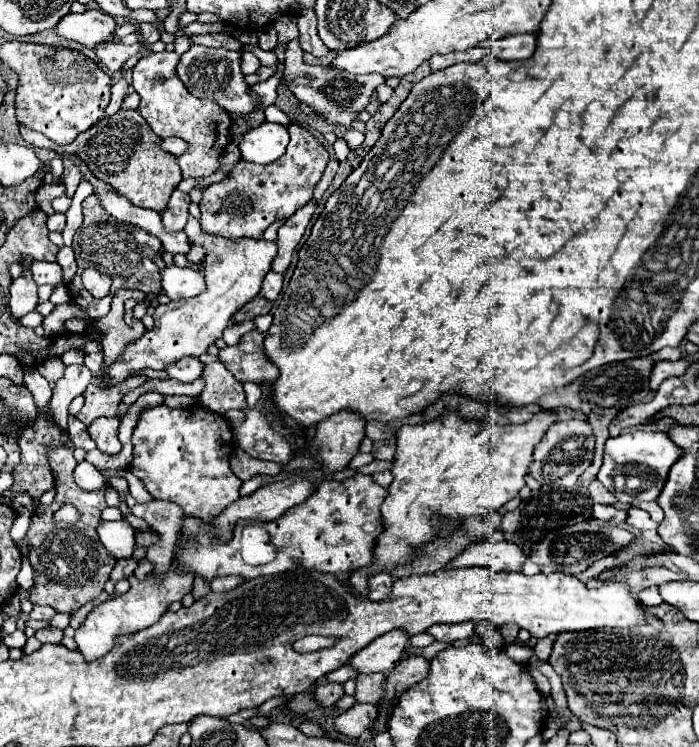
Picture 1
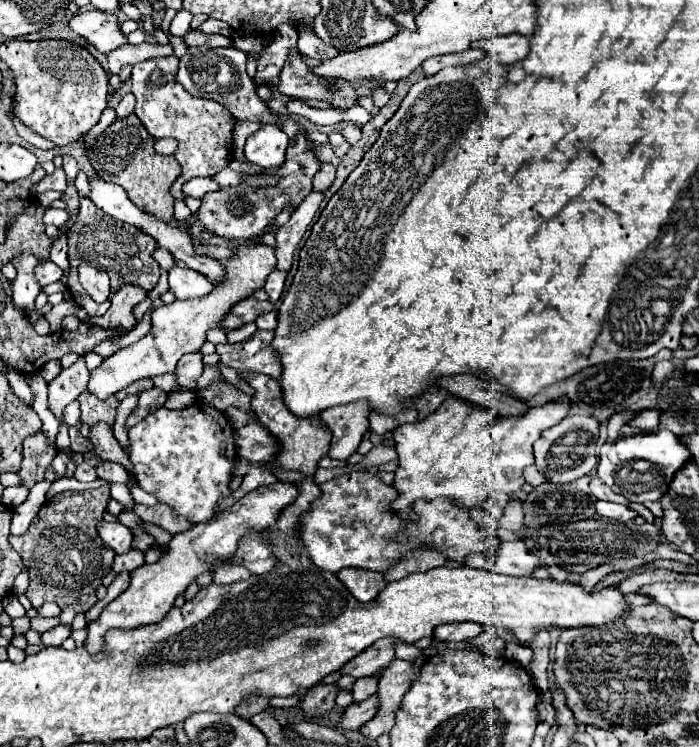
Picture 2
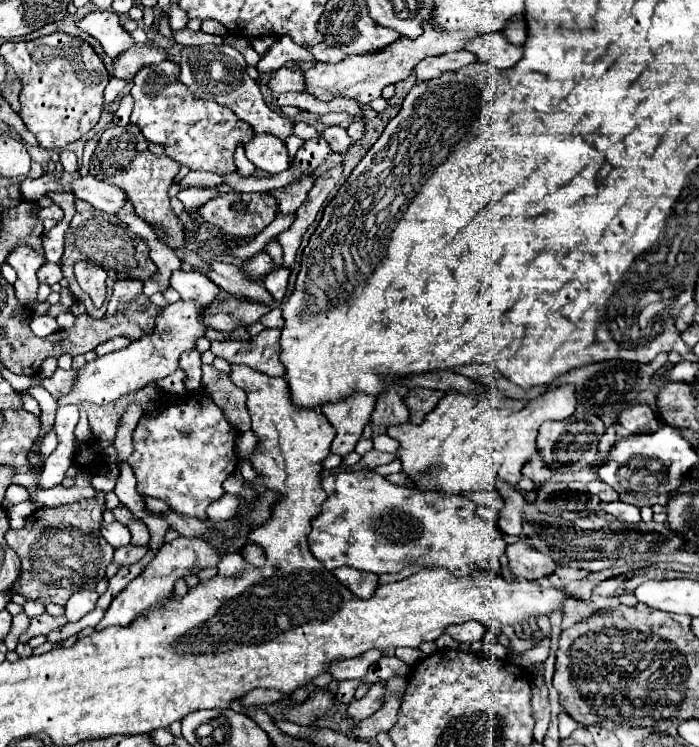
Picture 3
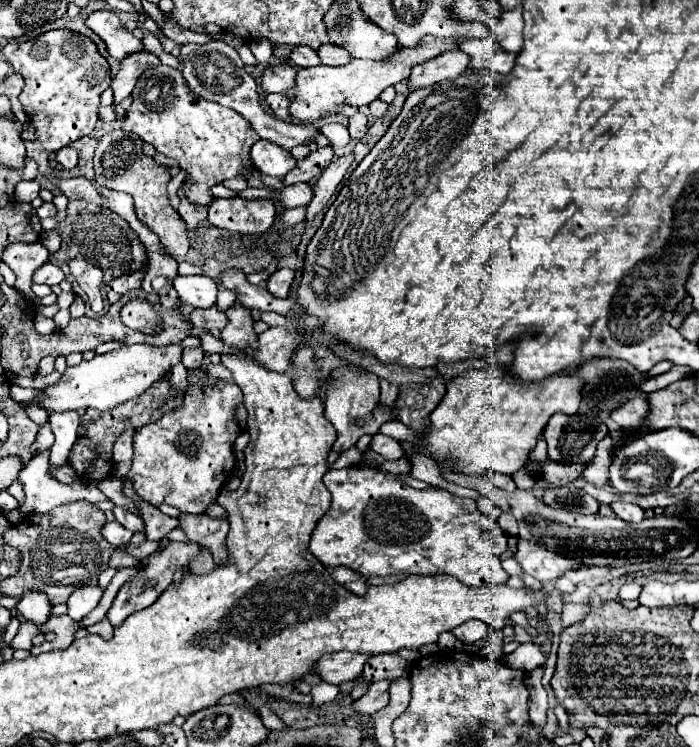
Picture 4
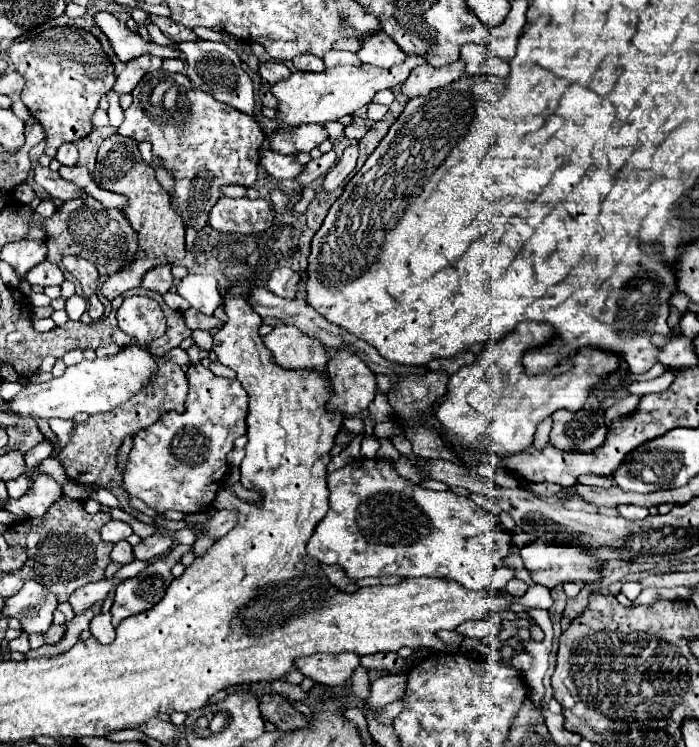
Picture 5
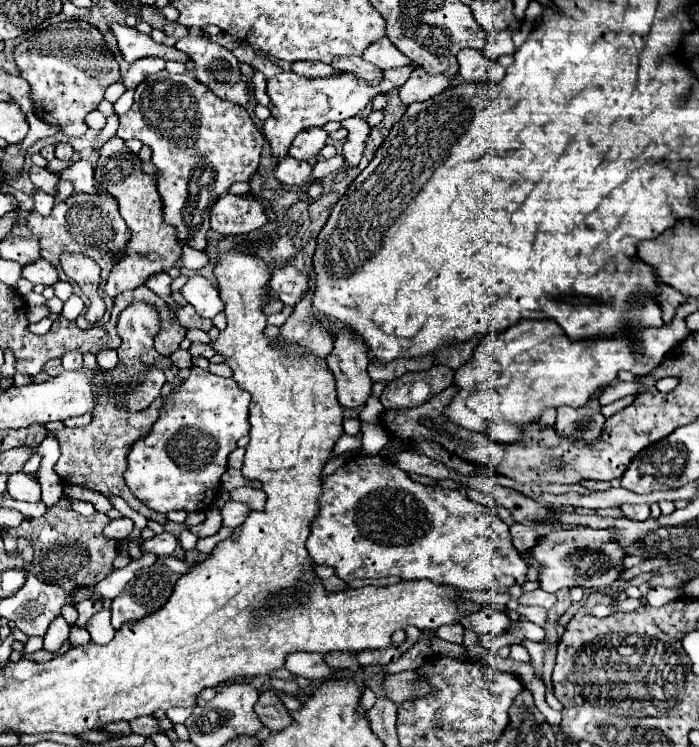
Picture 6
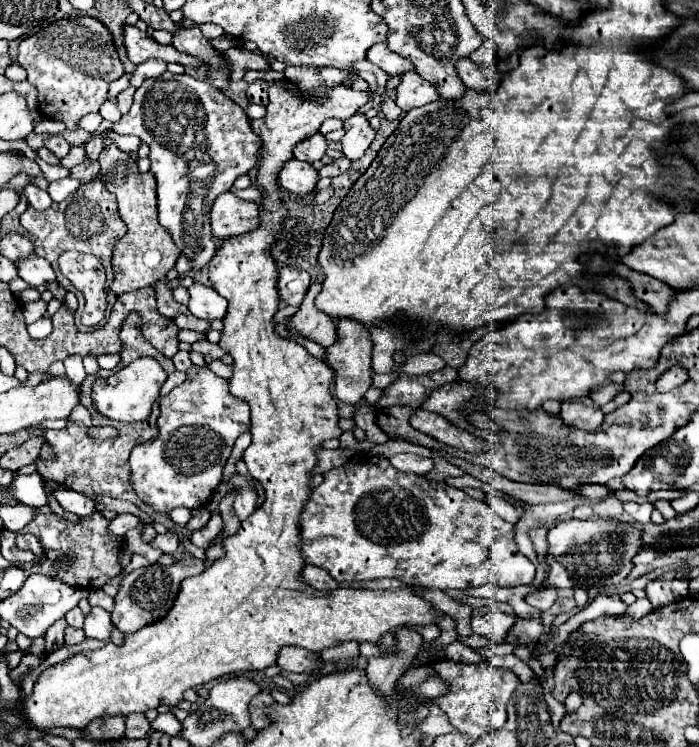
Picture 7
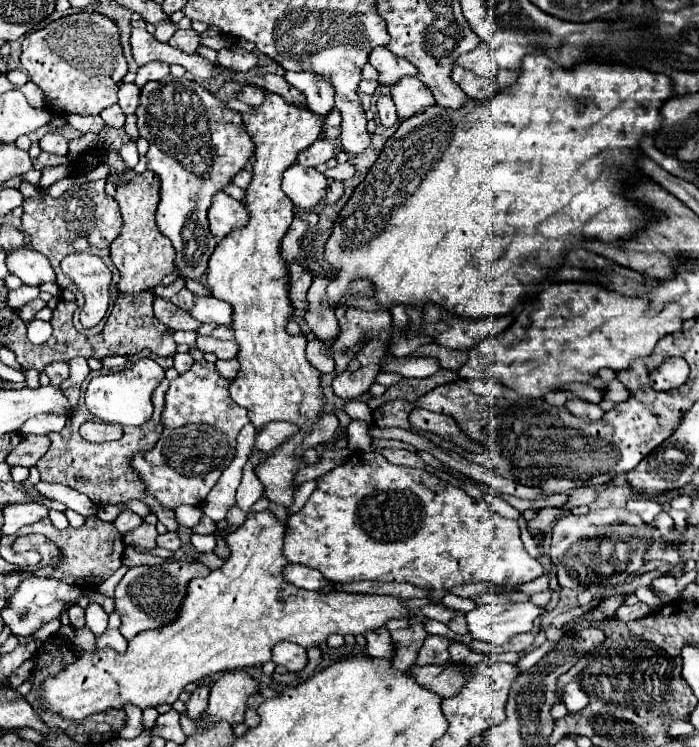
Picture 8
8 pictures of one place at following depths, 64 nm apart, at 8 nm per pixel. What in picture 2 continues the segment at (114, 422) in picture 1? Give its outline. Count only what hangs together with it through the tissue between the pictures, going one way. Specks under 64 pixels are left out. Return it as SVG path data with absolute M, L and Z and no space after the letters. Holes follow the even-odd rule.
M96 424L90 428L90 440L94 444L94 452L110 462L120 462L128 474L132 476L132 464L128 462L128 456L122 452L116 436L114 436L114 428L108 424Z

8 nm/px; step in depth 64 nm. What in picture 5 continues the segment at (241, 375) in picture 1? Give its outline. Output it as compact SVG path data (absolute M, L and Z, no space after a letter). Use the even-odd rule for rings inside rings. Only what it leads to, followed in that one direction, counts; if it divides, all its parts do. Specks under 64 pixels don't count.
M276 326L262 340L272 354L272 360L282 368L322 368L328 362L326 348L318 340L302 334L296 326ZM194 330L194 332L192 332L192 338L194 338L194 342L196 342L200 348L204 348L204 350L212 352L214 340L212 340L210 332L206 332L206 330Z

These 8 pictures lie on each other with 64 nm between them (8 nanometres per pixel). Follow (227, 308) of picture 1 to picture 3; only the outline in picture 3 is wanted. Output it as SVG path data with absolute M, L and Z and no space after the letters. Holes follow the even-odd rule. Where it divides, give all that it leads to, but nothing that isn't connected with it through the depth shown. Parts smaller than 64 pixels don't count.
M258 252L254 254L252 258L248 258L240 270L244 272L244 276L250 280L250 282L260 282L266 278L266 274L270 274L274 270L274 260L268 252ZM194 300L192 302L168 304L166 308L160 310L160 314L156 318L156 328L150 334L132 342L128 348L122 348L122 350L112 352L112 354L100 356L94 362L86 364L78 372L74 390L68 396L64 396L58 402L58 406L80 404L84 400L90 400L98 406L104 406L104 404L114 402L116 398L120 398L128 392L134 392L134 390L142 388L148 382L154 382L158 378L164 378L168 374L176 372L180 354L186 352L186 350L194 350L196 340L204 336L206 326L200 322L202 314L204 314L204 306L200 306Z

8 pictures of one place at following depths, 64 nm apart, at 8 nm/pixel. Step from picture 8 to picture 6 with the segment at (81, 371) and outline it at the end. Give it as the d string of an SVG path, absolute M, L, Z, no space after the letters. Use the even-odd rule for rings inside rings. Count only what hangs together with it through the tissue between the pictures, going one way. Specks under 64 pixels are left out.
M68 352L62 356L62 366L66 370L74 370L74 368L80 368L82 366L82 354L80 352Z

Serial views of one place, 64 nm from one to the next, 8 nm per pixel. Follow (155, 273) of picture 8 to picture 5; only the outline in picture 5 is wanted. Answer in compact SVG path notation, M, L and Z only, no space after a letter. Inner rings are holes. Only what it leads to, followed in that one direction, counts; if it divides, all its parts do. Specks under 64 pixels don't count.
M112 134L102 142L98 150L98 158L96 158L94 182L104 190L128 196L128 208L124 208L124 216L130 220L132 228L138 232L140 256L136 256L136 260L124 272L112 274L102 286L102 294L108 300L114 300L122 292L140 286L142 276L156 264L166 264L166 262L174 264L182 260L186 256L186 242L184 242L186 228L180 214L176 214L176 210L172 208L168 192L156 180L156 170L142 160L138 152L138 142L134 138Z

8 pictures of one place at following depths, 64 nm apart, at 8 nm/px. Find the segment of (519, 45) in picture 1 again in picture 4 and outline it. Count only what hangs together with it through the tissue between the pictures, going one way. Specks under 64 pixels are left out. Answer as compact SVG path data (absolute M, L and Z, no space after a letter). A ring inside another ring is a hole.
M468 38L460 44L460 50L466 52L472 58L470 68L488 68L498 74L508 74L516 62L514 52L508 52L500 48L498 44L492 44L492 40L480 40L480 38Z

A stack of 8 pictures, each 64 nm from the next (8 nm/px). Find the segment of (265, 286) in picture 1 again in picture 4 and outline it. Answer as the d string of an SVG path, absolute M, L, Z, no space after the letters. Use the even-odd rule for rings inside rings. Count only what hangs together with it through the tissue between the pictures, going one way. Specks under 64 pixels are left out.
M280 268L268 278L268 292L276 298L286 298L292 280L294 280L294 270Z

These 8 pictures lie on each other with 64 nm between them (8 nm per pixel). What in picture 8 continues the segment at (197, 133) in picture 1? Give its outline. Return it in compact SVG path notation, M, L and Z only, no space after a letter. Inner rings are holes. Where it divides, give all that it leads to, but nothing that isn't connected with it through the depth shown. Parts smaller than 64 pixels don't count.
M172 74L162 80L148 82L140 90L140 104L136 108L136 126L140 136L150 142L148 170L160 176L160 204L156 212L158 230L168 236L176 248L176 266L186 278L200 278L206 274L208 260L216 248L216 238L208 228L208 208L212 204L212 196L224 190L236 172L244 170L250 164L254 154L254 142L246 132L242 122L242 114L226 108L226 104L210 90L200 86L188 78L174 78Z

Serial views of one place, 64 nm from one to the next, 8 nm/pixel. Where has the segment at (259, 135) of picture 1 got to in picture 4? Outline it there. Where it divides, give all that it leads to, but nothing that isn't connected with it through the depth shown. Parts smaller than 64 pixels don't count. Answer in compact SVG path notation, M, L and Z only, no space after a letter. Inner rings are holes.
M258 140L250 148L250 158L252 158L252 164L256 166L256 170L260 170L262 174L268 174L268 176L276 176L276 178L282 178L284 174L288 174L296 164L290 150L280 148L278 144L274 144L270 140Z

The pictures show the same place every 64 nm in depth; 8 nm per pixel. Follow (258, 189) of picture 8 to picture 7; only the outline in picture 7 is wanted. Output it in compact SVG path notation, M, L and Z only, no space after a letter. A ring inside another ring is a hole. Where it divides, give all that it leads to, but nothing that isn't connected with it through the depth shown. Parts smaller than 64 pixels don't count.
M290 80L272 82L268 86L270 102L266 106L266 116L262 120L252 120L252 128L262 138L262 158L258 164L258 184L264 188L262 192L262 224L258 230L252 230L248 234L230 238L222 244L222 248L216 252L216 256L208 264L210 282L214 290L228 300L228 312L224 316L224 330L222 338L218 342L220 348L224 348L232 358L234 374L230 378L230 390L234 396L248 400L250 404L250 420L252 420L252 444L244 452L244 462L248 468L248 474L256 478L266 492L264 504L244 522L240 524L238 532L228 536L222 542L224 556L214 560L206 570L198 576L190 576L182 580L180 592L172 604L172 608L156 622L146 624L134 634L126 634L124 642L116 646L114 642L98 648L88 650L88 656L84 652L70 656L68 660L54 664L40 672L40 676L34 682L32 692L20 696L20 708L18 712L28 722L30 728L46 730L46 728L74 728L84 730L90 722L96 718L108 718L108 716L128 716L134 712L146 714L152 708L158 706L178 706L184 700L184 692L188 688L202 686L206 682L212 682L220 676L230 676L238 672L250 672L250 670L266 670L268 666L276 664L278 652L284 646L298 646L306 648L310 652L322 652L324 648L340 646L344 642L370 642L380 644L384 634L394 632L398 626L428 626L438 624L438 620L444 616L430 600L426 600L422 594L418 594L420 586L408 586L398 590L352 590L352 588L340 588L336 592L320 592L304 582L302 570L306 566L302 558L302 528L300 528L300 516L310 500L312 486L310 480L314 476L314 468L318 466L316 452L324 450L322 442L340 438L342 430L338 426L338 406L334 402L334 396L330 392L330 384L334 378L334 372L328 364L314 358L302 344L284 340L274 332L272 316L278 310L280 298L276 292L276 276L278 268L268 254L268 246L276 240L276 234L282 228L284 218L288 216L286 204L282 204L276 178L280 168L286 160L292 158L294 146L318 132L320 124L326 118L340 118L348 120L356 112L362 110L362 106L370 100L370 90L354 90L346 84L336 86L322 86L318 88L316 96L302 94L298 88L288 86L294 84Z

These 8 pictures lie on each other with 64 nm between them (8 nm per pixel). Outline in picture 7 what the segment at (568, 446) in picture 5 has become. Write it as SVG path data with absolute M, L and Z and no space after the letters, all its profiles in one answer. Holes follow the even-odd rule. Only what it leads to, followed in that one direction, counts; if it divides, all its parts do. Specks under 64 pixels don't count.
M564 402L560 418L568 428L596 432L604 420L604 414L600 412L600 408L592 408L584 402Z

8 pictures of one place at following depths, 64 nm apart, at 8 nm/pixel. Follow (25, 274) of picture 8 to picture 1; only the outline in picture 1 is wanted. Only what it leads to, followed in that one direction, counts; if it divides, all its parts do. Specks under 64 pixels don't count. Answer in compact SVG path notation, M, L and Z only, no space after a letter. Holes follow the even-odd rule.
M34 260L30 270L32 270L32 276L34 276L36 284L50 284L50 286L62 284L62 268L56 262L38 262L38 260Z

